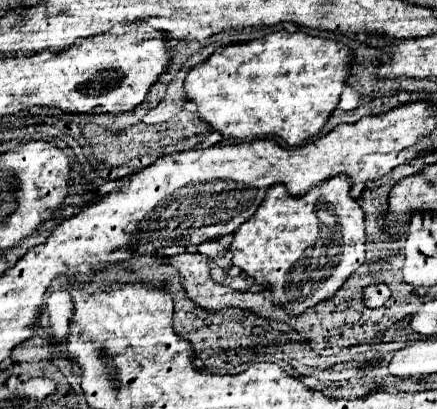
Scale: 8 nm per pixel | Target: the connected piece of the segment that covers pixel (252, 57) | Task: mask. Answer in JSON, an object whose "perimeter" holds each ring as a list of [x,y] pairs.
{"perimeter":[[[274,31],[260,39],[228,45],[216,51],[204,63],[196,65],[186,81],[188,99],[198,105],[198,113],[212,129],[220,131],[226,139],[260,139],[260,137],[282,137],[288,145],[302,145],[310,137],[318,135],[332,111],[336,109],[340,95],[350,77],[354,55],[348,45],[334,39],[312,37],[300,31]]]}

